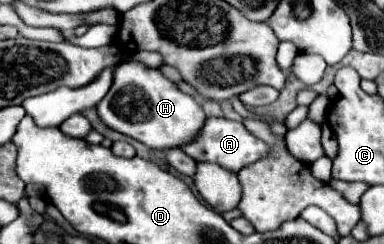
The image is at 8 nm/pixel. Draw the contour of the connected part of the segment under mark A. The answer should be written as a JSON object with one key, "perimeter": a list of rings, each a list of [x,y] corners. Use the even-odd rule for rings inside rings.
{"perimeter":[[[207,118],[199,138],[191,144],[187,144],[183,148],[183,152],[187,156],[191,156],[195,162],[213,162],[223,166],[229,172],[239,172],[243,166],[249,166],[253,162],[257,162],[259,158],[263,158],[263,154],[267,154],[267,146],[263,140],[255,138],[241,122],[233,122],[227,118]]]}

